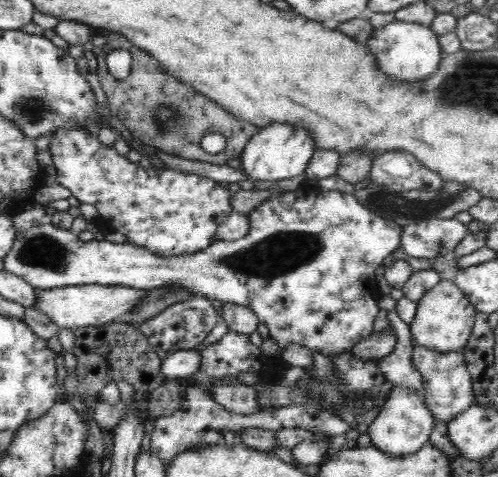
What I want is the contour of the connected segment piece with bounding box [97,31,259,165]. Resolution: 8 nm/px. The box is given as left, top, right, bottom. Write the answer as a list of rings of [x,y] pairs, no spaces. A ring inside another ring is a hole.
[[[104,31],[103,35],[108,42],[103,45],[103,51],[97,57],[97,75],[108,99],[109,113],[116,116],[134,138],[138,138],[146,146],[154,146],[155,150],[162,150],[163,154],[176,154],[180,158],[210,164],[226,165],[228,160],[242,154],[248,141],[259,130],[255,124],[246,126],[241,119],[217,102],[164,72],[158,60],[148,52],[138,50],[124,36],[112,31]],[[113,50],[130,52],[132,68],[128,78],[114,78],[106,72],[105,56]],[[210,132],[219,132],[226,138],[222,152],[211,154],[200,147],[200,140]]]

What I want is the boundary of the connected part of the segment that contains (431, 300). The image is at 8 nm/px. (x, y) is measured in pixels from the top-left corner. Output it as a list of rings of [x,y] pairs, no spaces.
[[[441,280],[436,286],[427,290],[416,304],[416,316],[409,325],[413,340],[416,340],[417,344],[441,353],[463,352],[475,326],[477,310],[456,286],[455,281]]]

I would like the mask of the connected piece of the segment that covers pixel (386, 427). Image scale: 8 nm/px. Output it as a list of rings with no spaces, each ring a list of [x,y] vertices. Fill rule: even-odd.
[[[406,386],[392,388],[388,400],[368,427],[367,433],[372,444],[390,456],[408,456],[409,453],[418,452],[426,442],[429,442],[428,434],[432,432],[436,422],[435,416],[430,414],[431,410],[426,408],[424,403],[425,396],[422,391],[417,392],[415,388]]]

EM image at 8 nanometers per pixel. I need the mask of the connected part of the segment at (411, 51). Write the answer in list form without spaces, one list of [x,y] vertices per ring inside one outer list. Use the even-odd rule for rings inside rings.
[[[398,20],[375,28],[366,45],[382,72],[404,82],[416,82],[434,74],[443,54],[439,37],[429,26]]]

